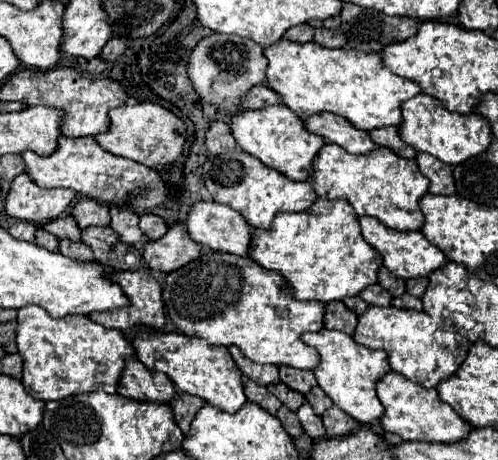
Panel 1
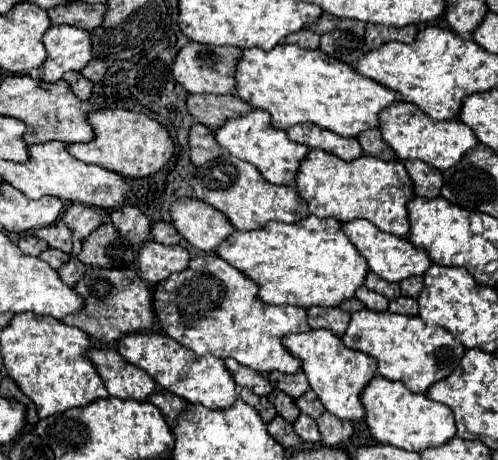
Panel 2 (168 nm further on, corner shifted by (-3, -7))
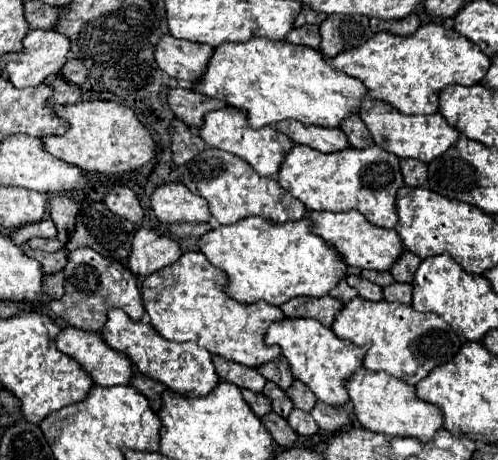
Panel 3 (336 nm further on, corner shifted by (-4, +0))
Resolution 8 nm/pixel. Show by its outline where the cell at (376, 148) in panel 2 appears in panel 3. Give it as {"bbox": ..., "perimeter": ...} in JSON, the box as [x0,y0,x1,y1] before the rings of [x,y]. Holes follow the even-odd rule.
{"bbox":[341,115,375,147],"perimeter":[[[359,115],[349,117],[349,119],[345,119],[343,123],[345,123],[345,125],[341,125],[341,129],[347,133],[347,139],[349,139],[349,143],[351,143],[353,147],[369,147],[369,145],[375,143],[373,137],[371,137],[371,133],[369,133],[369,129],[361,123]]]}

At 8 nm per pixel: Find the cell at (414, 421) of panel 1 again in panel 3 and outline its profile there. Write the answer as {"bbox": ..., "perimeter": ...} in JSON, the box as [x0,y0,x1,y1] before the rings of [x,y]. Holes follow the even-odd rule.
{"bbox":[347,369,443,443],"perimeter":[[[357,369],[353,377],[347,381],[347,391],[355,407],[355,417],[369,431],[383,433],[389,437],[413,437],[425,443],[433,439],[435,433],[443,427],[441,411],[435,409],[435,405],[421,401],[415,393],[415,387],[383,371],[373,373],[367,369]]]}

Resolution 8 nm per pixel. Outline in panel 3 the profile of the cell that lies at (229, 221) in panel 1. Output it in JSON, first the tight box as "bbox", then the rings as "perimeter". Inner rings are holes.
{"bbox":[151,183,209,225],"perimeter":[[[165,183],[151,195],[151,209],[165,225],[171,223],[209,223],[207,201],[191,193],[183,183]]]}

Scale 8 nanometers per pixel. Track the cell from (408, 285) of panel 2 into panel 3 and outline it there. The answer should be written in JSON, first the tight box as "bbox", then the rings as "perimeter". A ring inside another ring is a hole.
{"bbox":[389,251,421,283],"perimeter":[[[405,251],[405,253],[399,257],[399,261],[391,267],[389,273],[393,275],[393,279],[395,279],[397,283],[411,283],[411,281],[413,281],[413,275],[415,275],[415,271],[417,271],[419,265],[421,265],[421,257]]]}

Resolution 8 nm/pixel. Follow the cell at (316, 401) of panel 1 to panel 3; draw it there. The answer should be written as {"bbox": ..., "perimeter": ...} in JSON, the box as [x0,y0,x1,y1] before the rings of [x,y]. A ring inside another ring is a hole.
{"bbox":[285,381,317,411],"perimeter":[[[295,381],[285,393],[289,395],[289,399],[293,401],[293,405],[295,405],[297,409],[311,411],[313,405],[317,403],[317,397],[313,395],[313,391],[311,391],[307,385],[303,385],[301,381]]]}

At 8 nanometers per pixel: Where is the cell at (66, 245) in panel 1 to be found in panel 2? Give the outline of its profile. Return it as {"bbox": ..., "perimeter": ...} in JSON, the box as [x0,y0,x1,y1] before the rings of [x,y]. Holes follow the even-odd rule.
{"bbox":[58,256,84,286],"perimeter":[[[72,256],[70,258],[70,262],[66,262],[60,270],[58,270],[58,274],[60,274],[60,278],[62,278],[62,282],[66,284],[66,286],[74,286],[74,282],[80,278],[80,276],[84,276],[84,264],[80,264],[80,260],[76,258],[76,256]]]}

